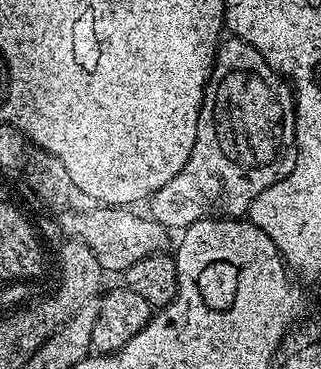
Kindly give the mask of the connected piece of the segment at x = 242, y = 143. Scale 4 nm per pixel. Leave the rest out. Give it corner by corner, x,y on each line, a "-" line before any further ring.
236,38
222,39
201,103
191,158
187,158
183,170
179,170
167,186
149,197
148,215
170,230
184,230
200,220
244,217
251,202
255,202
263,190
293,173
296,161
297,105
289,81
265,61
255,46

